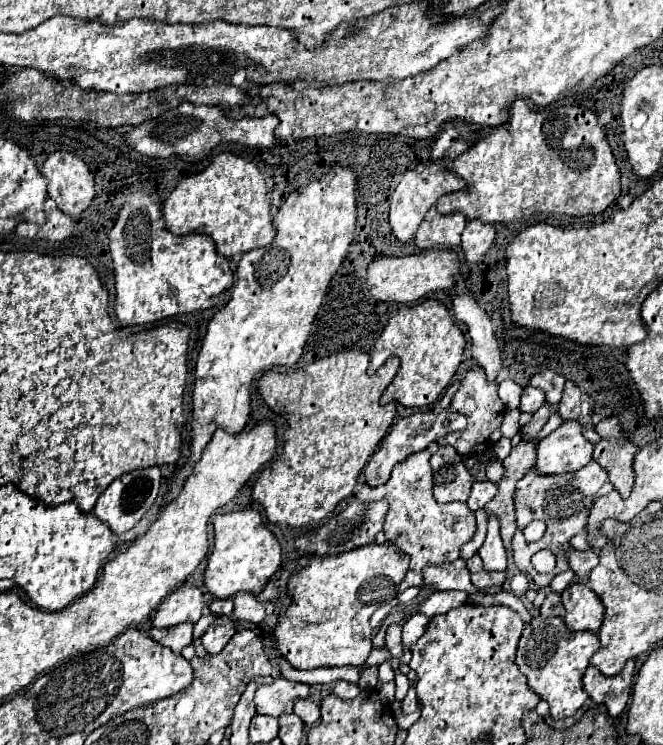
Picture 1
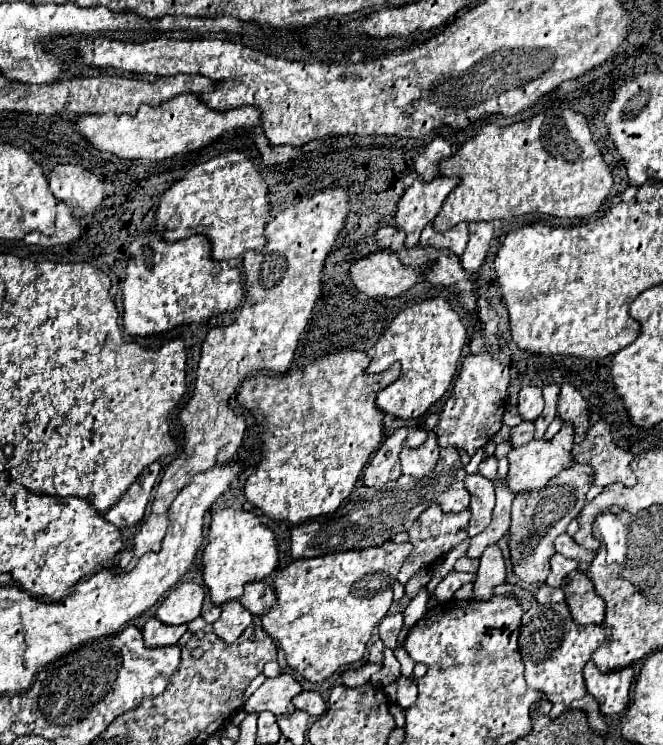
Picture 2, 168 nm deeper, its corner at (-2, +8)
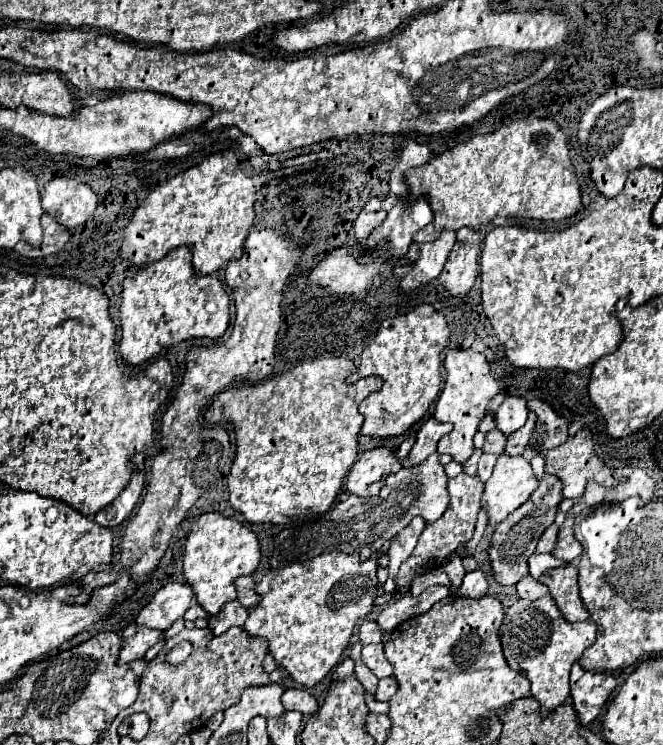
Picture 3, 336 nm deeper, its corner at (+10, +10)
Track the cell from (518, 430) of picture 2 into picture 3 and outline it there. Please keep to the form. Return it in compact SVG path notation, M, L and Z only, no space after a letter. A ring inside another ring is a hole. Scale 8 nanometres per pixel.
M492 429L488 435L486 435L486 445L484 445L484 451L486 453L504 453L504 447L506 447L506 441L508 437L504 433L500 433L500 429Z

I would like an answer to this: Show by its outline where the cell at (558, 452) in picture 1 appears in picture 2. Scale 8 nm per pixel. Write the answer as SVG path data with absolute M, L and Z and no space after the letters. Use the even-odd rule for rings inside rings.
M562 425L562 429L558 431L558 435L552 441L530 441L522 447L516 447L508 453L508 463L510 463L510 471L508 471L508 487L514 495L518 493L528 493L534 489L542 489L554 475L558 475L562 469L568 469L572 465L572 455L570 449L574 445L574 433L572 427Z

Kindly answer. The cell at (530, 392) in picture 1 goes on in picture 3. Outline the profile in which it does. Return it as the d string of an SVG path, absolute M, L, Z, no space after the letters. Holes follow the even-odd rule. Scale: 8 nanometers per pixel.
M508 395L500 405L500 409L496 411L496 421L498 421L496 427L502 433L510 435L524 425L526 417L528 417L528 401L524 397Z

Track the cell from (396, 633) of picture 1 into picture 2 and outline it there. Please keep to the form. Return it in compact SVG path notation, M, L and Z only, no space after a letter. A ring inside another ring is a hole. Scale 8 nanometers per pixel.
M400 613L386 615L382 619L382 623L378 625L378 635L388 649L396 649L396 639L398 639L400 629L402 629L402 615Z

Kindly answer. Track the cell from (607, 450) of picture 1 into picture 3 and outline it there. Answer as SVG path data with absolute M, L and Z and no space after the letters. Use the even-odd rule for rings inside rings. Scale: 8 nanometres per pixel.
M580 429L566 443L558 445L556 449L550 449L546 453L546 471L550 475L556 475L562 481L562 493L568 499L580 499L584 495L586 483L590 479L594 479L594 481L598 481L600 485L606 485L606 487L618 485L618 479L614 477L614 471L596 455L594 441L592 441L592 433L588 429Z

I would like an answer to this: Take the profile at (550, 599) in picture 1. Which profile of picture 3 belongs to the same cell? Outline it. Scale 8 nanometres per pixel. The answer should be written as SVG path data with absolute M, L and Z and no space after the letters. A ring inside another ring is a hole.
M532 575L524 577L518 585L516 585L516 591L522 599L540 599L544 595L548 595L548 587L542 585L540 581L536 581Z

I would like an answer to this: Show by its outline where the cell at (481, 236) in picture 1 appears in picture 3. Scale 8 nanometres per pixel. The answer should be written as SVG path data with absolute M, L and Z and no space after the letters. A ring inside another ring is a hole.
M462 227L456 233L456 245L450 251L448 261L438 277L438 281L454 297L462 297L472 289L478 273L480 245L482 245L482 237L476 229Z

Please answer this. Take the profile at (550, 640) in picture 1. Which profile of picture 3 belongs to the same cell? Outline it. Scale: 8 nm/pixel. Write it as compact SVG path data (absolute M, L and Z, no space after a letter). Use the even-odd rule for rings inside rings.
M550 595L536 601L518 599L512 607L506 609L506 617L500 627L504 657L514 671L522 673L532 683L532 697L542 705L542 717L548 717L558 705L562 705L570 697L570 667L580 659L584 649L594 643L594 639L594 621L568 623Z

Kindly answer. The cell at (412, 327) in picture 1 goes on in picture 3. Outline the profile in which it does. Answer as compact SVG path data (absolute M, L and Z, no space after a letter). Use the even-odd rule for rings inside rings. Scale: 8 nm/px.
M424 303L406 315L382 321L378 333L362 351L358 365L360 377L380 375L384 379L382 389L370 393L360 403L360 413L364 417L362 435L396 437L406 433L418 419L424 417L440 391L440 355L448 345L448 335L450 329L444 315L430 303Z

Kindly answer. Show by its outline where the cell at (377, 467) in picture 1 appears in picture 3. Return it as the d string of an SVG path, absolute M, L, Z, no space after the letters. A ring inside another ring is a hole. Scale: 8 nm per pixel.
M386 445L374 447L372 451L364 451L358 461L352 465L346 481L346 489L354 495L376 495L386 477L400 469L400 461L396 449Z

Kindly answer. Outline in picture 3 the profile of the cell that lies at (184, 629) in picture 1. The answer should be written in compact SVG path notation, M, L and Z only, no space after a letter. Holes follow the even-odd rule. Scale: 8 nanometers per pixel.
M130 623L124 631L122 631L122 651L118 655L118 661L130 663L134 659L142 659L146 655L146 651L158 643L164 637L164 631L156 631L156 629L148 629L148 627L138 627L136 623Z

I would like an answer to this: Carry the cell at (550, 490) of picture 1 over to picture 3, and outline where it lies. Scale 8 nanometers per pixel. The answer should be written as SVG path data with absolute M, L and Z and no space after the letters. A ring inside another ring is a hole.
M546 475L540 481L540 485L536 487L536 491L530 495L530 499L496 525L488 553L490 553L490 561L492 561L494 579L500 585L516 585L522 577L528 575L528 557L536 551L536 545L538 545L542 533L554 523L554 517L558 513L558 505L562 499L564 499L562 483L554 475Z

